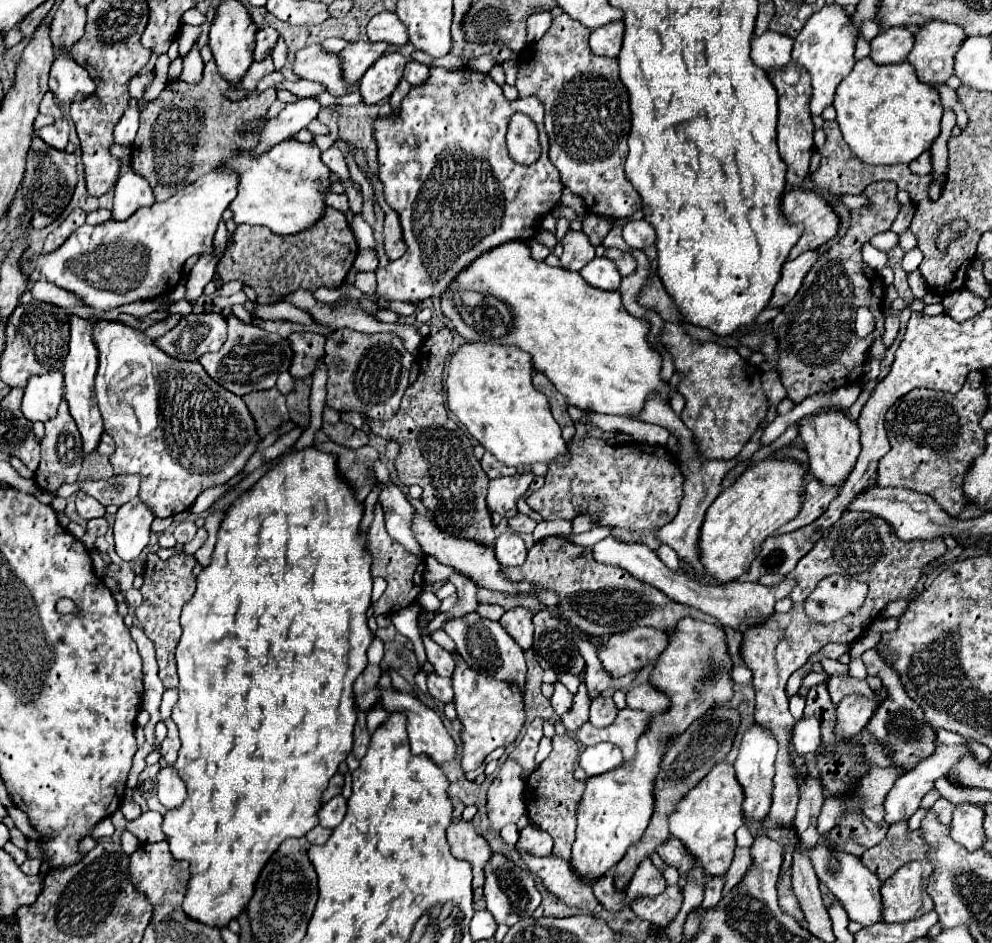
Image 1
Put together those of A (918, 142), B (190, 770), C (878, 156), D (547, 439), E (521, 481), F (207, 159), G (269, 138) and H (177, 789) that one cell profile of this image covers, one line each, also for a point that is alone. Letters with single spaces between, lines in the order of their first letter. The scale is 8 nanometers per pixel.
A C
B
D
E
F
G
H

